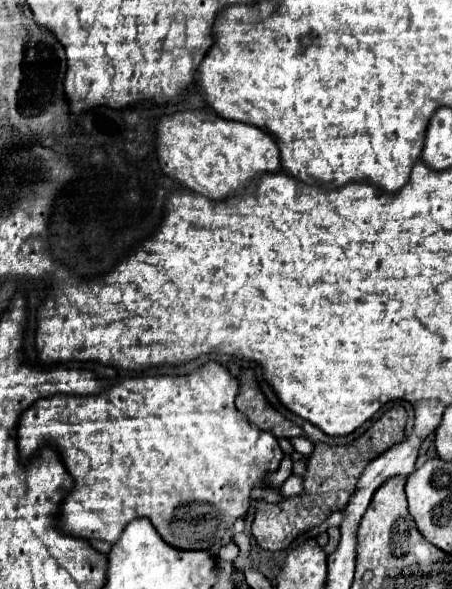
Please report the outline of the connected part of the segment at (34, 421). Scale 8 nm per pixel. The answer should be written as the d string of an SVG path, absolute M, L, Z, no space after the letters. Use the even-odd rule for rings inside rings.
M209 361L191 375L181 375L181 377L171 377L171 375L131 377L131 379L125 379L125 381L113 385L111 389L107 389L99 395L53 395L51 399L49 397L39 399L31 409L27 409L21 415L21 421L19 421L19 451L21 451L21 457L27 459L41 445L53 445L55 449L59 449L59 455L61 455L63 463L67 465L67 471L75 479L73 491L61 503L59 527L61 527L63 533L73 535L73 537L83 537L83 539L103 539L103 541L109 541L109 543L117 543L129 521L133 521L137 517L147 517L159 529L159 535L169 545L181 547L181 549L209 549L211 545L221 541L221 537L225 535L229 525L233 525L237 519L247 515L249 505L251 505L251 491L255 487L267 487L267 483L265 483L267 473L277 471L279 463L283 459L283 451L277 443L277 437L269 431L261 431L257 425L249 423L245 415L241 415L237 411L237 407L235 407L237 393L239 393L237 377L233 377L225 365L221 365L217 361Z

